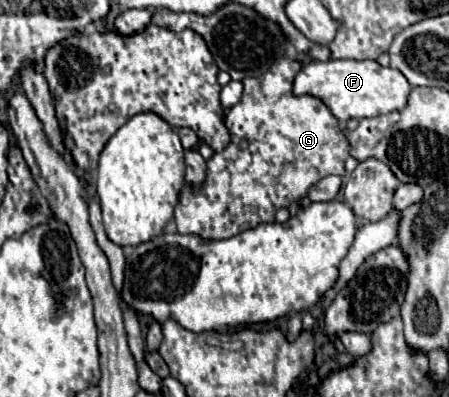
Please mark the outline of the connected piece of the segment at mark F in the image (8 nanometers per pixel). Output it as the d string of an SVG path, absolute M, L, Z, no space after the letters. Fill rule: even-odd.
M314 60L310 64L304 64L294 80L296 96L310 94L324 100L324 104L340 122L402 110L408 104L410 92L412 86L400 70L382 68L376 60Z

